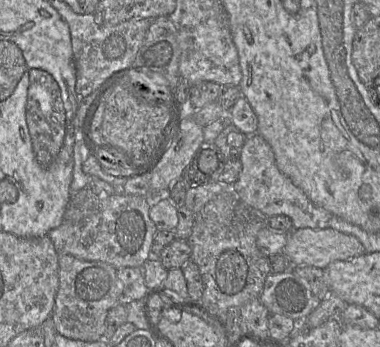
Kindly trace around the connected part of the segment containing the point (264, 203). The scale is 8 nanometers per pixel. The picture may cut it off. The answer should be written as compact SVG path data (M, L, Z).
M259 133L246 135L240 161L242 169L238 180L232 186L233 193L245 204L259 210L266 218L277 215L289 217L293 229L329 227L333 215L324 208L315 205L300 188L279 170L271 146Z

